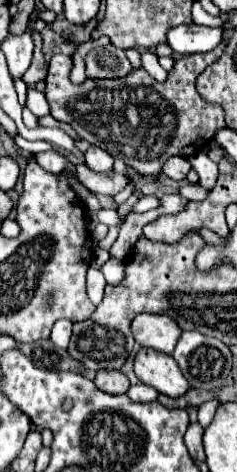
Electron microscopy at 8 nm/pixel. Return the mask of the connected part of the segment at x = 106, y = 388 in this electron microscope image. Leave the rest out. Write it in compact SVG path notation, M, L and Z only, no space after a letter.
M99 370L95 376L95 386L107 394L125 394L129 390L129 380L119 370Z

